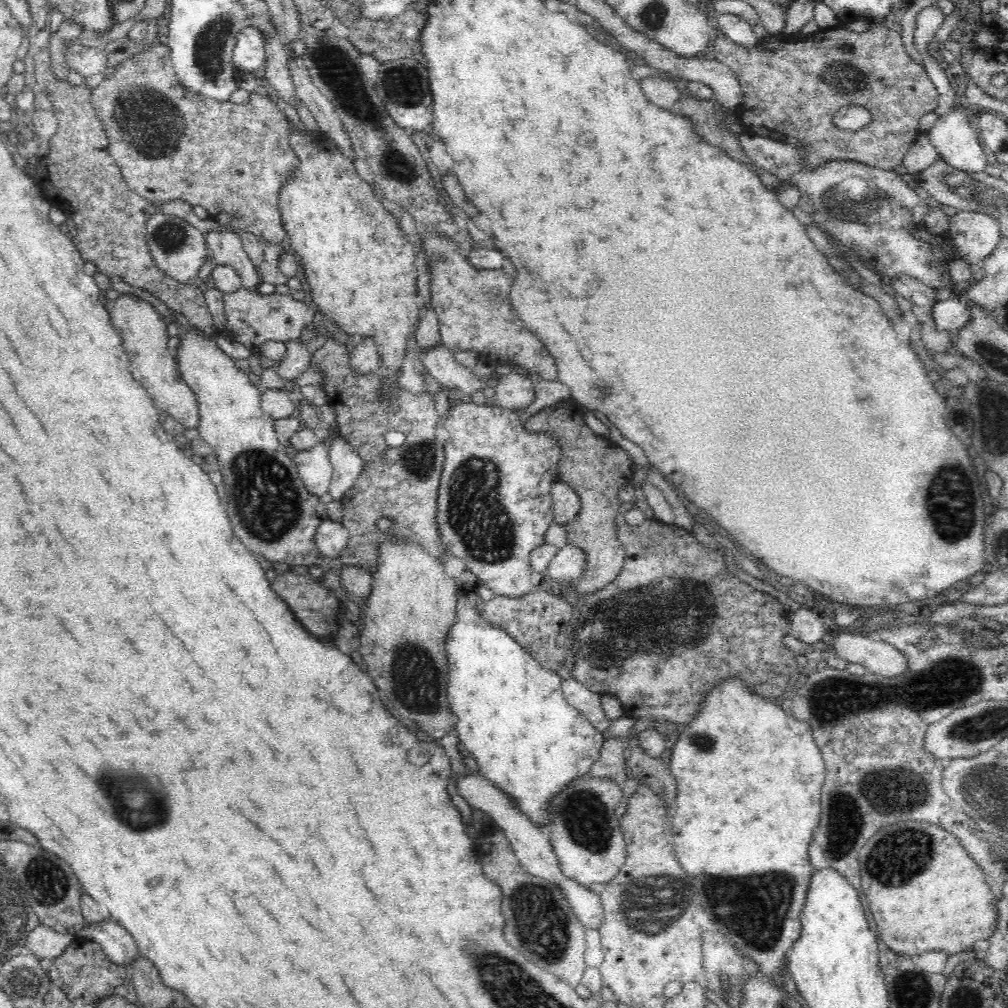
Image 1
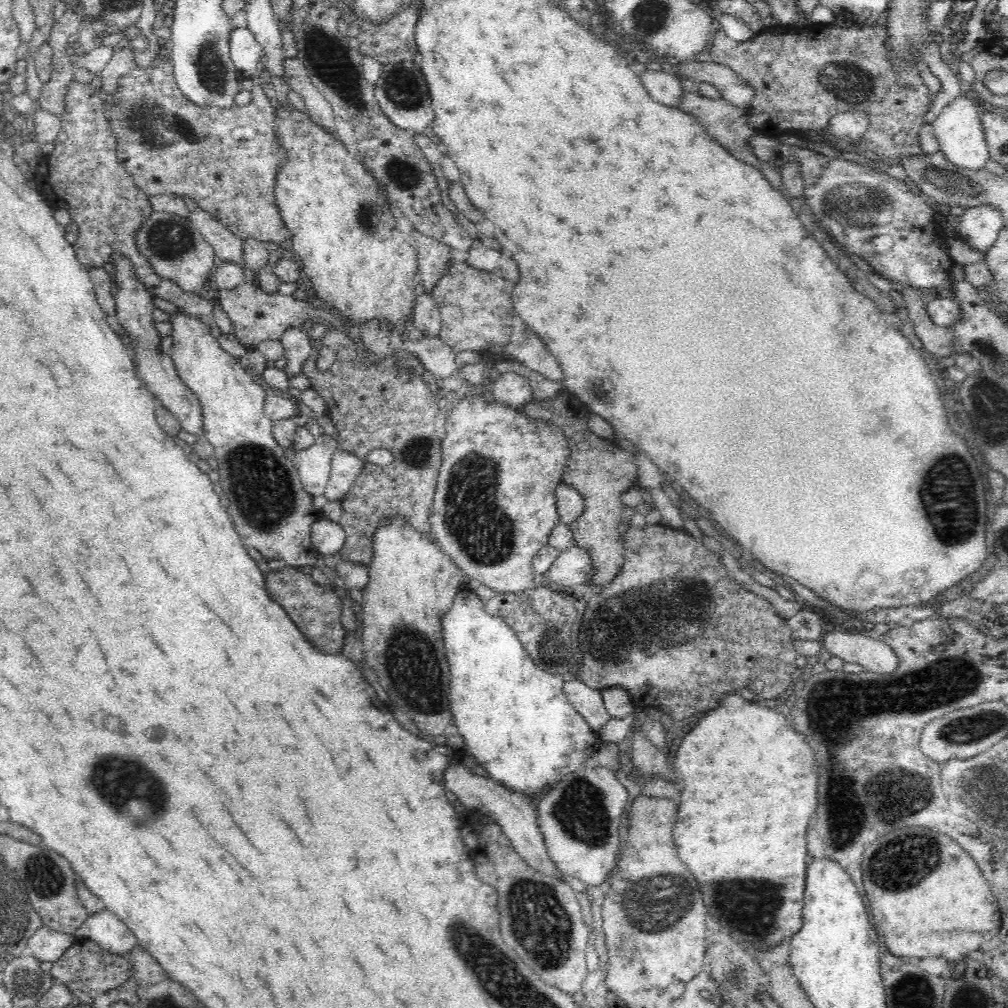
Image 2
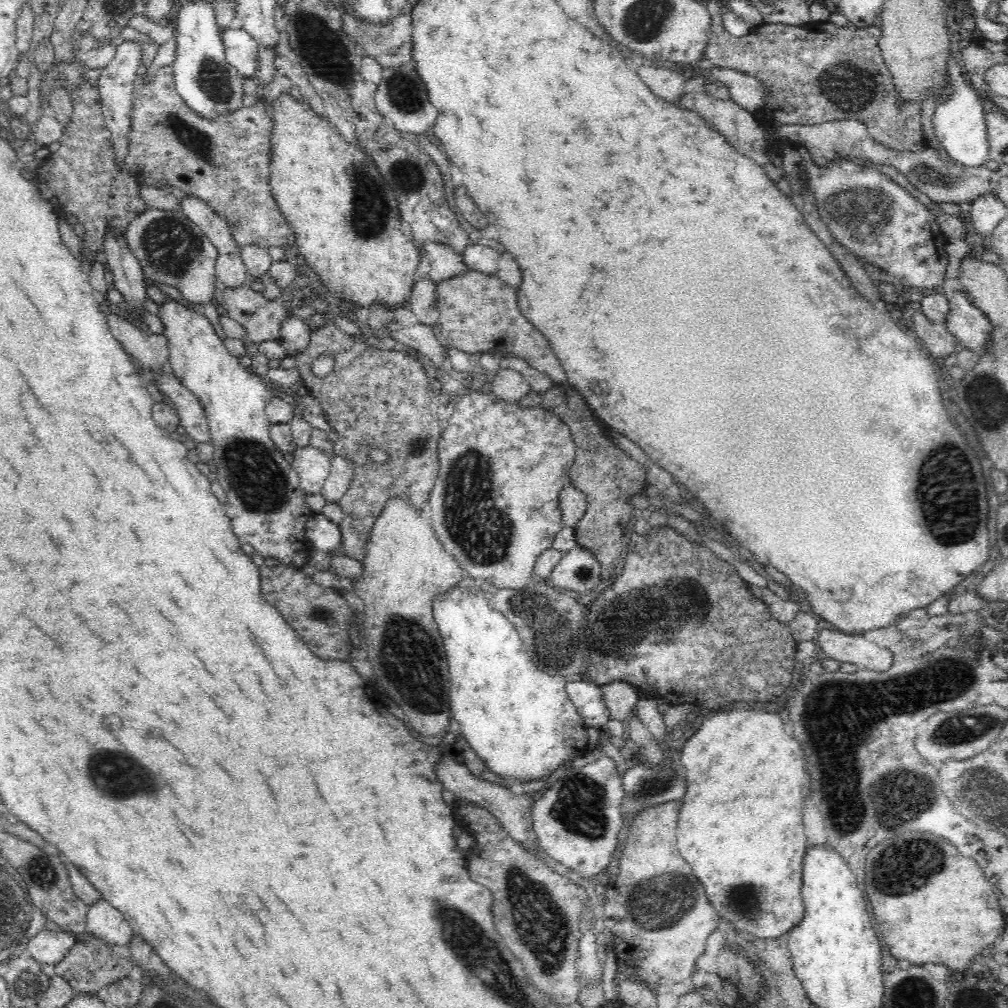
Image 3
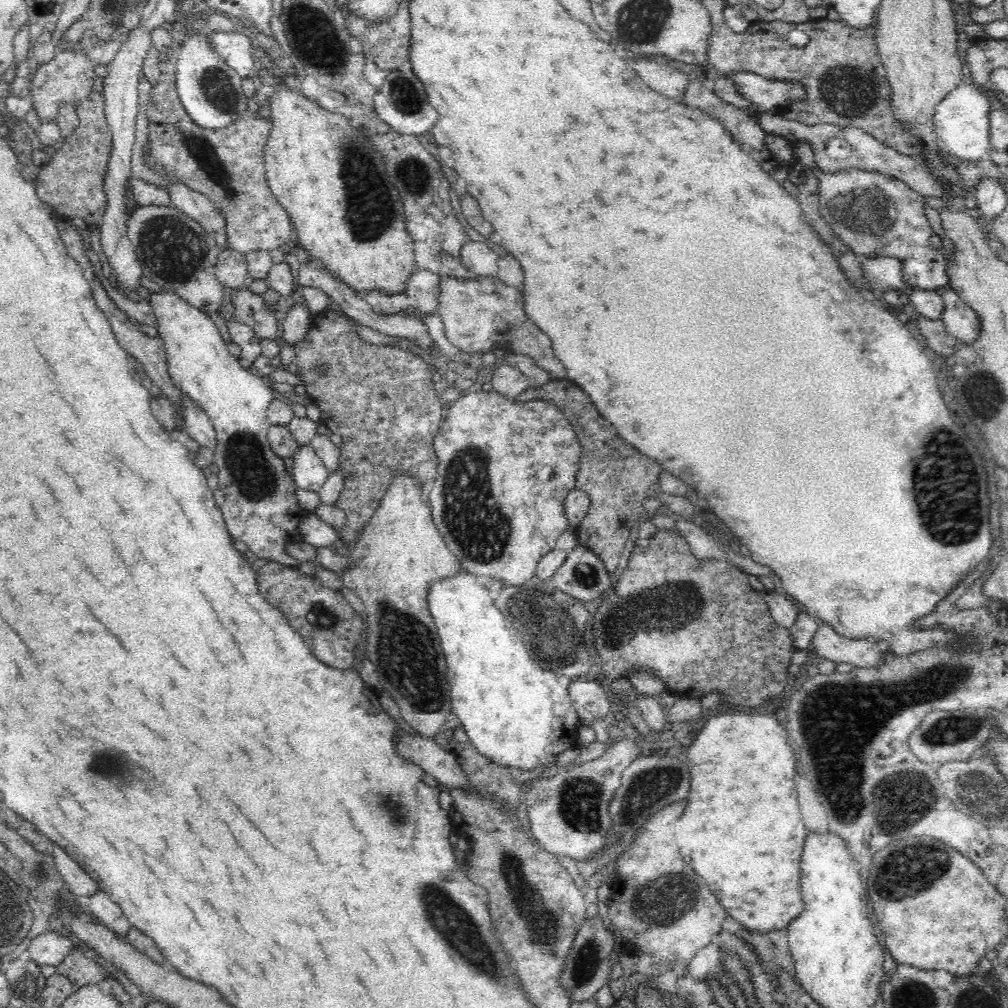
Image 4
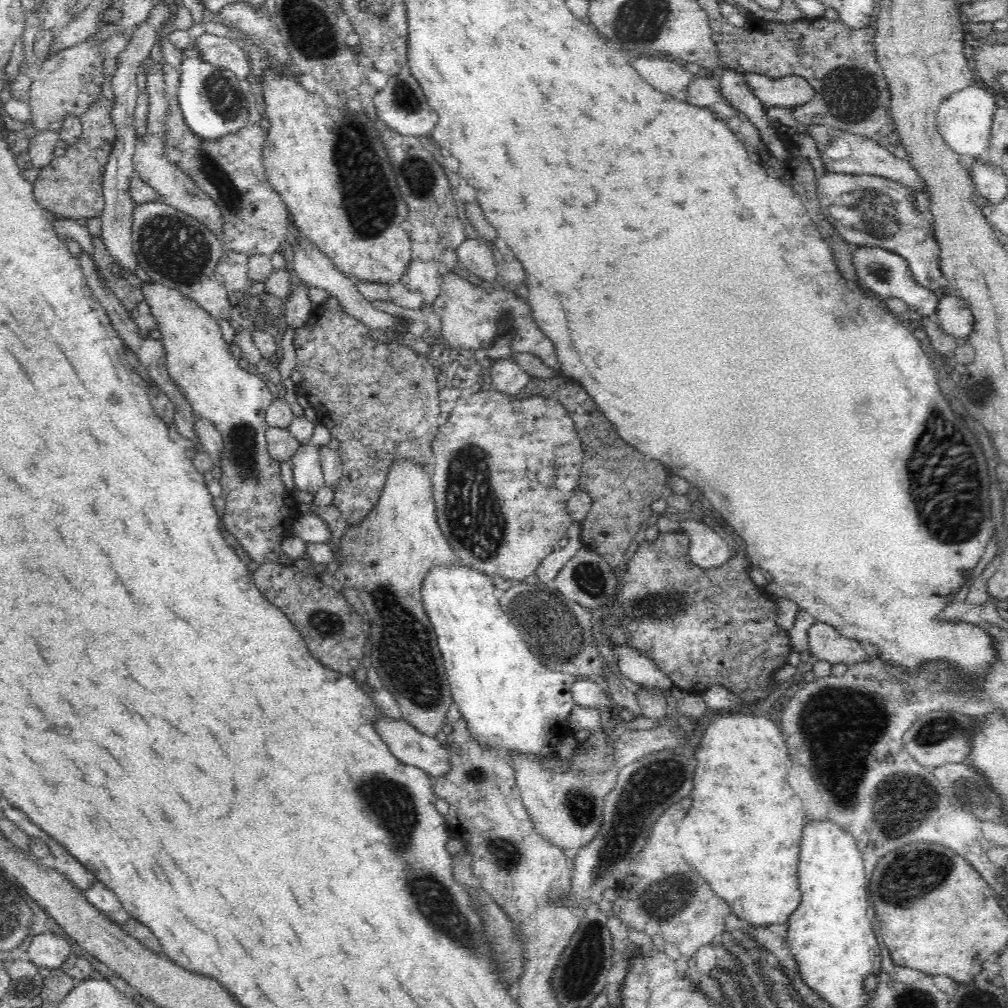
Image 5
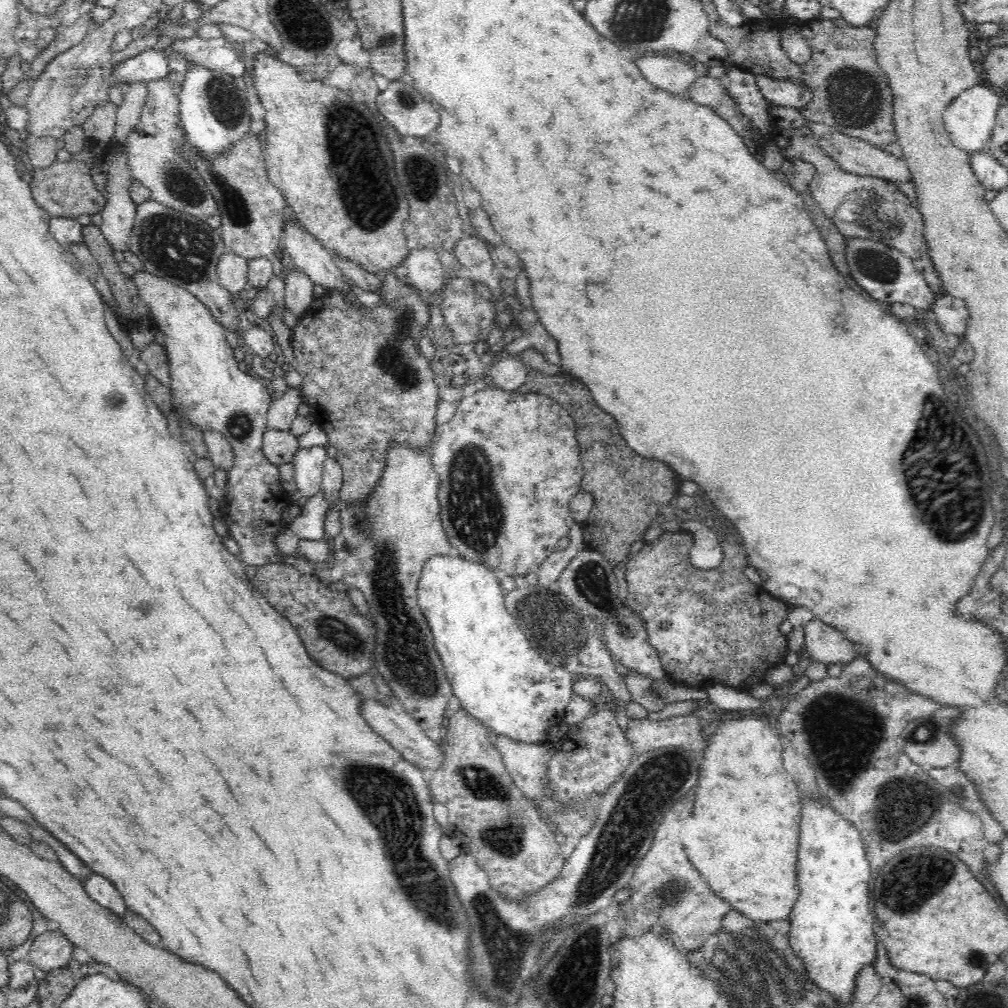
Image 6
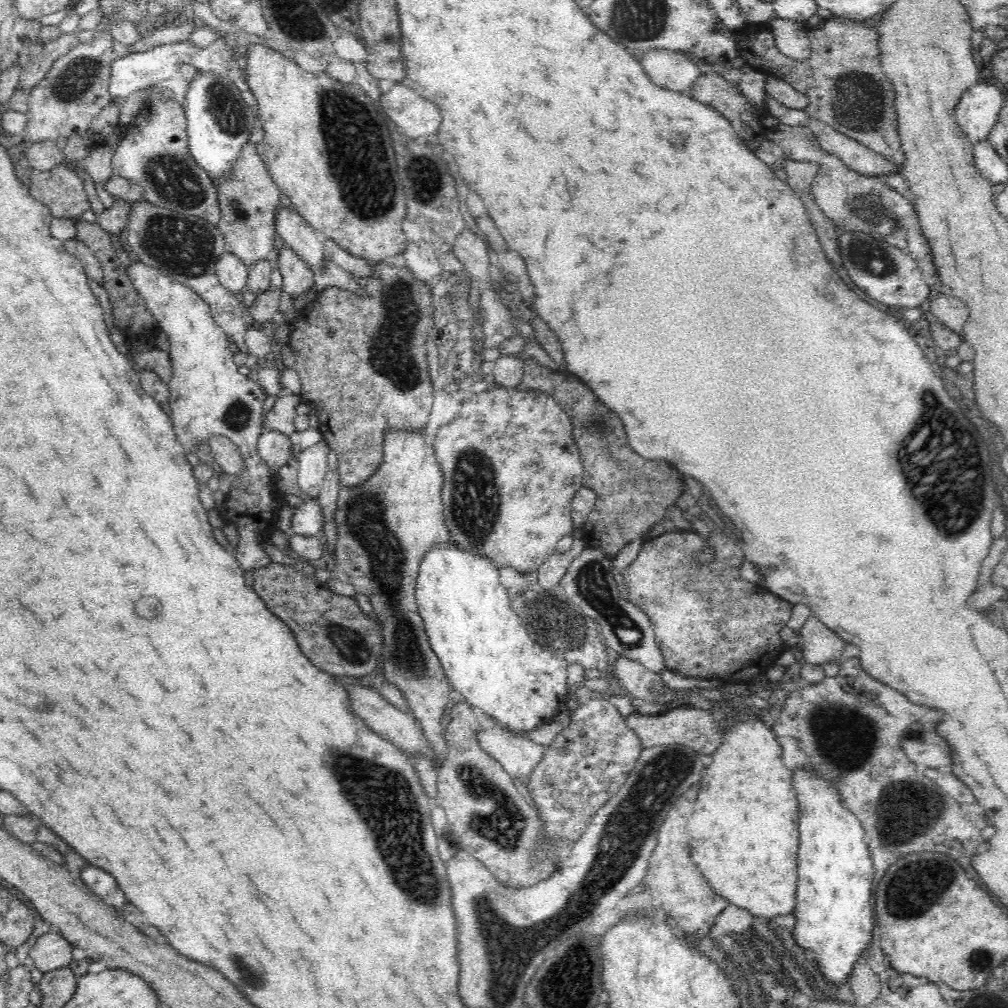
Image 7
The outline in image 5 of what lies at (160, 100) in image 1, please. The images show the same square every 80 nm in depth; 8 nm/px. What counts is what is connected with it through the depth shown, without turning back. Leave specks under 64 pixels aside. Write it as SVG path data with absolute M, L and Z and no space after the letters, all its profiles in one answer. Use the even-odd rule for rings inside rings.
M164 64L164 97L166 97L167 111L161 124L163 124L163 157L174 167L178 167L185 176L189 176L202 192L205 192L216 202L217 207L223 216L223 247L239 253L252 256L253 254L269 254L278 252L280 244L288 236L290 228L290 214L287 206L279 194L275 192L272 185L267 181L263 162L263 150L266 137L268 136L268 127L266 122L260 124L246 123L237 131L216 137L215 139L206 139L198 135L196 131L190 128L190 125L184 119L184 113L180 109L178 101L179 68L170 64Z

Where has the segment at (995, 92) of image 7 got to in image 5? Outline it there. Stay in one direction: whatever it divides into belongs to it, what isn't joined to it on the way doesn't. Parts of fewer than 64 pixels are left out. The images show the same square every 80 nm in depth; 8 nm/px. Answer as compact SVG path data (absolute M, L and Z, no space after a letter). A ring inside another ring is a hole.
M975 84L966 86L940 103L936 113L938 132L956 155L966 160L978 160L988 153L993 114L996 109L995 98L986 87Z

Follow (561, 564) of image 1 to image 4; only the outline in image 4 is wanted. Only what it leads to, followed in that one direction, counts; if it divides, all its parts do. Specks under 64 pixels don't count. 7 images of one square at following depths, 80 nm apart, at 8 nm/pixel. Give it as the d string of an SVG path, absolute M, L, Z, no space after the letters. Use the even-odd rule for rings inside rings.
M580 544L567 554L564 564L556 570L550 582L584 602L602 598L612 588L604 563L594 551Z

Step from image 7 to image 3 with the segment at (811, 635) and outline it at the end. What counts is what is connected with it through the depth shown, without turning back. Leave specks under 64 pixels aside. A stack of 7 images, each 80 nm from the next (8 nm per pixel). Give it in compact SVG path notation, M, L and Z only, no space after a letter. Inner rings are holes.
M825 627L819 632L816 642L820 647L821 656L850 662L862 669L886 672L894 664L894 655L889 648L880 648L878 644L866 640L863 635L849 635L835 628Z

